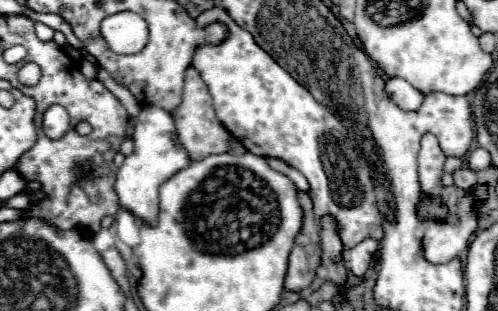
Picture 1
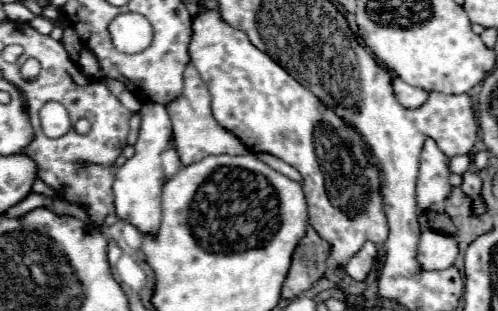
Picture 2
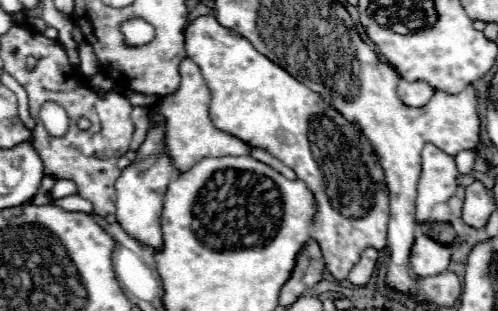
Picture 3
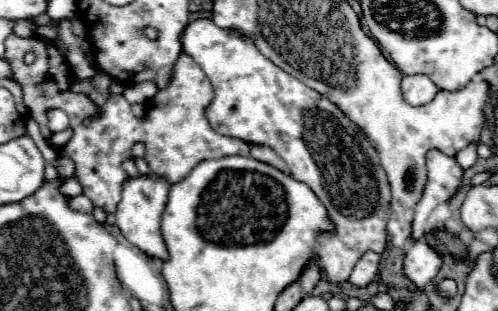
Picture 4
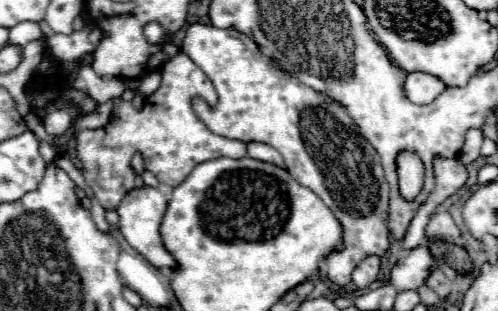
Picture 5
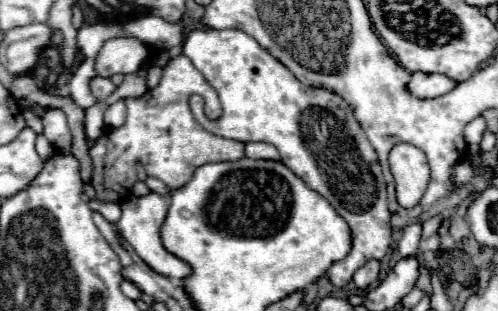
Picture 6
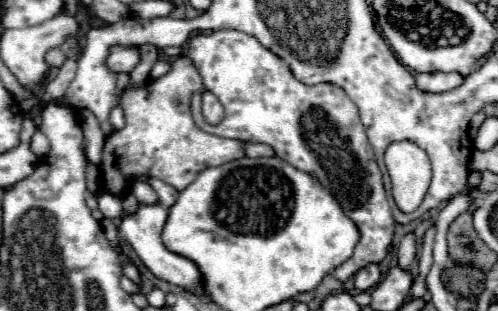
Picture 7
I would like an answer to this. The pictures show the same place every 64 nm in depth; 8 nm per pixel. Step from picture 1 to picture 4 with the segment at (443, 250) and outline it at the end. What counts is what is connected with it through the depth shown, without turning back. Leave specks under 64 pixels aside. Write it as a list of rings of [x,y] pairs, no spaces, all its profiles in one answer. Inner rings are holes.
[[[418,240],[410,244],[410,250],[404,256],[404,276],[416,286],[424,288],[438,272],[442,264],[442,256],[436,254],[426,242]]]

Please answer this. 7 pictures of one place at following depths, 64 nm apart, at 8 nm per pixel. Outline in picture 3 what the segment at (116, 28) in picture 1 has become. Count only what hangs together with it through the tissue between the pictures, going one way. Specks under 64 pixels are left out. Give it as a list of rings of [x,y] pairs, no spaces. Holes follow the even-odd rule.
[[[128,20],[126,22],[126,40],[128,44],[144,44],[148,42],[148,36],[152,40],[154,30],[144,20]]]

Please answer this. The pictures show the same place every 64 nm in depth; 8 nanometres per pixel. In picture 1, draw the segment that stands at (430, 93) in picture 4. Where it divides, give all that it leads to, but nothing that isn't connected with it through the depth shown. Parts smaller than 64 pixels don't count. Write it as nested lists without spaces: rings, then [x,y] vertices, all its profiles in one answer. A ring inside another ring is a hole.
[[[388,78],[386,92],[402,110],[418,110],[424,102],[424,94],[416,92],[416,88],[412,88],[406,80],[400,78]]]

